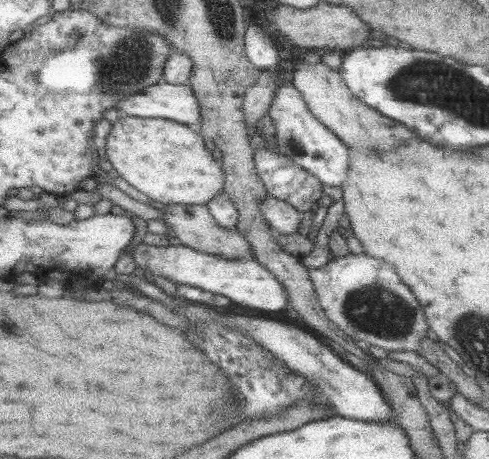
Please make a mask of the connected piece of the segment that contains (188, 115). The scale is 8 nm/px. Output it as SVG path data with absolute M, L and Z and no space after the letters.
M167 81L127 96L116 103L122 113L140 118L163 118L198 127L203 123L199 97L188 85L173 85Z

